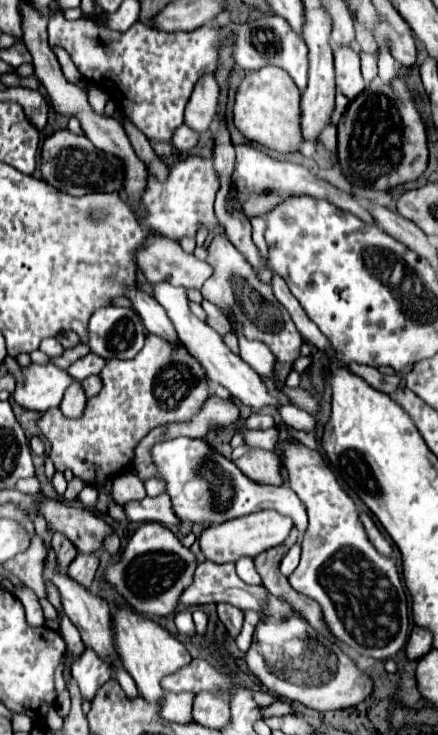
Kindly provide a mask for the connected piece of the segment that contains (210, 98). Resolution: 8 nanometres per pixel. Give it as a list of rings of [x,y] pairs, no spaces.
[[[212,74],[202,76],[186,104],[184,124],[198,134],[210,130],[218,114],[218,96],[220,96],[220,86],[216,78]]]

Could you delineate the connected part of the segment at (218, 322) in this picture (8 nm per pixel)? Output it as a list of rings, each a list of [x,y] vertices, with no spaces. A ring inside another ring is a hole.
[[[203,299],[201,306],[207,313],[206,323],[211,328],[215,329],[221,336],[224,336],[231,330],[228,319],[219,312],[219,308],[215,304],[211,304],[208,300]]]

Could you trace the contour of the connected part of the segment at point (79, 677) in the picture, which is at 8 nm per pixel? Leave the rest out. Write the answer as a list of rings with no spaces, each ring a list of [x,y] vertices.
[[[88,650],[74,662],[72,676],[78,682],[82,696],[92,702],[96,692],[112,678],[112,670],[110,666],[106,666],[106,662],[102,662],[96,654],[90,654]]]

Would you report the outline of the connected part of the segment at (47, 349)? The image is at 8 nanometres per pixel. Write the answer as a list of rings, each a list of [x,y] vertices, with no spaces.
[[[46,338],[46,340],[42,340],[42,344],[40,344],[40,350],[46,354],[46,356],[60,356],[62,352],[64,352],[64,348],[58,344],[58,340],[56,338]]]

